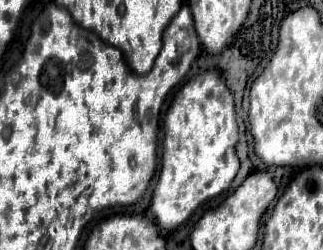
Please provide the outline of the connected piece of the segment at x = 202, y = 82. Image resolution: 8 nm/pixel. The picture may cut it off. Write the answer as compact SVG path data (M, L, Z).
M204 70L190 78L172 100L164 120L162 166L152 190L150 210L164 230L174 230L206 200L224 192L234 180L240 162L236 156L238 124L234 98L224 78L216 70Z

